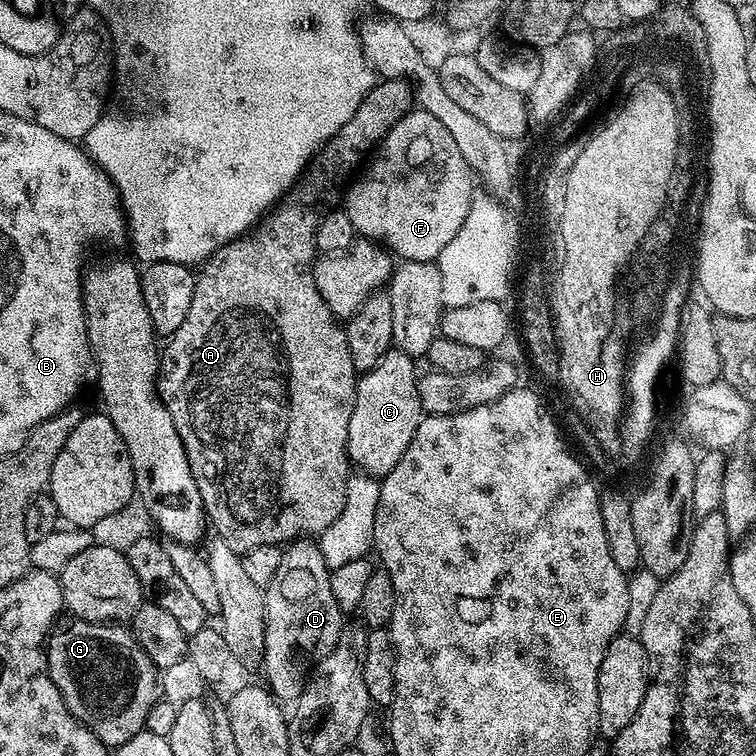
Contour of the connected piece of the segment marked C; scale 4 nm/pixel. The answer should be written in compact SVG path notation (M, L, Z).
M387 352L369 372L356 381L354 410L348 427L348 459L361 473L382 478L398 466L426 413L418 398L417 361L405 352Z

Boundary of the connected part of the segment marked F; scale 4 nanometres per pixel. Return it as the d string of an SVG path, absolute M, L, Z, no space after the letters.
M413 110L407 112L405 116L392 127L390 134L386 134L383 144L380 145L375 155L367 161L366 167L359 173L358 178L353 179L351 183L349 183L342 201L342 211L348 215L350 222L354 222L357 233L359 233L363 239L371 240L381 246L386 246L387 251L391 253L393 257L399 258L401 261L436 262L439 261L442 250L446 250L446 246L452 242L454 234L458 234L462 230L462 222L466 222L466 214L470 214L470 202L474 195L474 187L472 188L472 184L474 185L474 173L472 169L468 167L466 158L462 158L462 153L458 151L458 145L454 143L454 137L446 131L446 126L442 126L442 122L438 122L438 118L434 118L434 114Z

